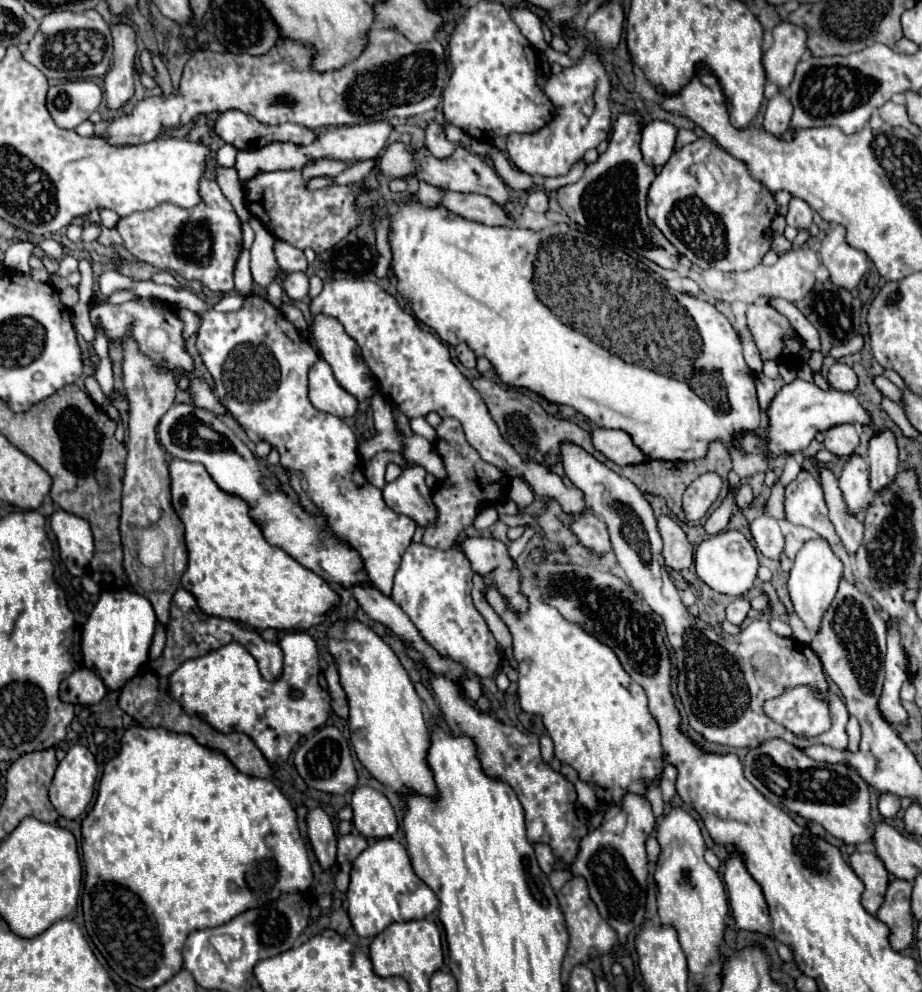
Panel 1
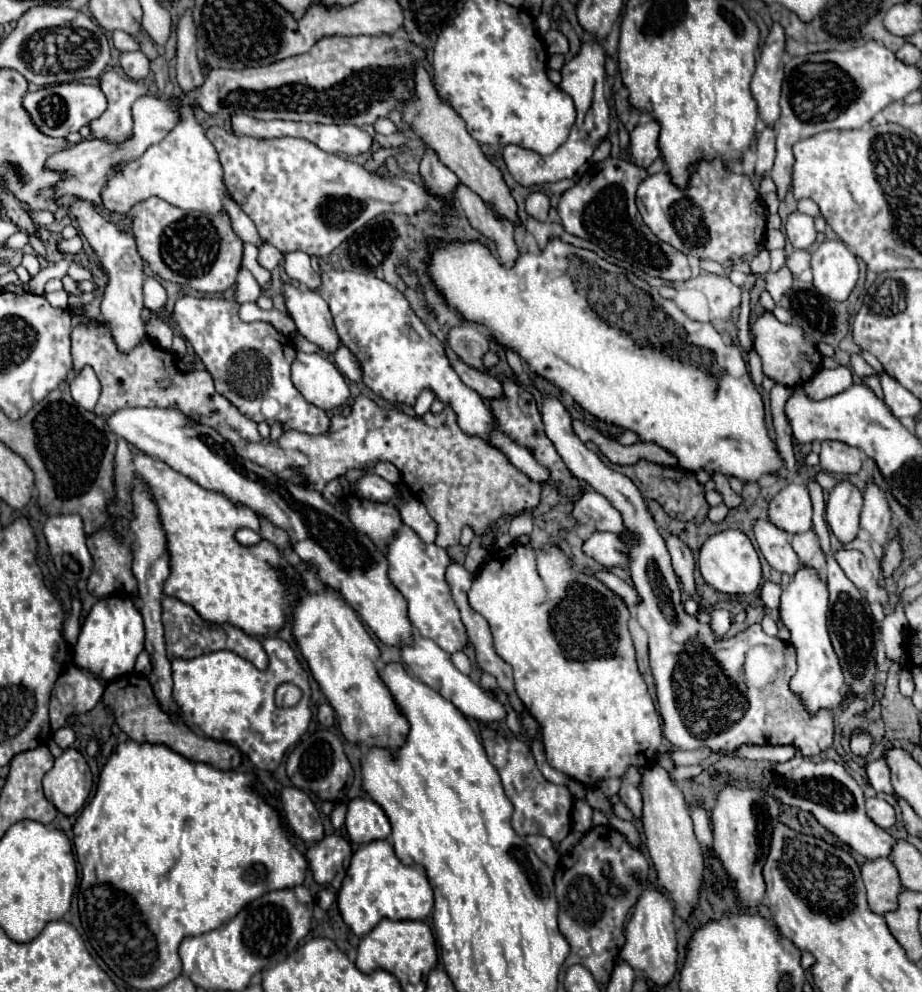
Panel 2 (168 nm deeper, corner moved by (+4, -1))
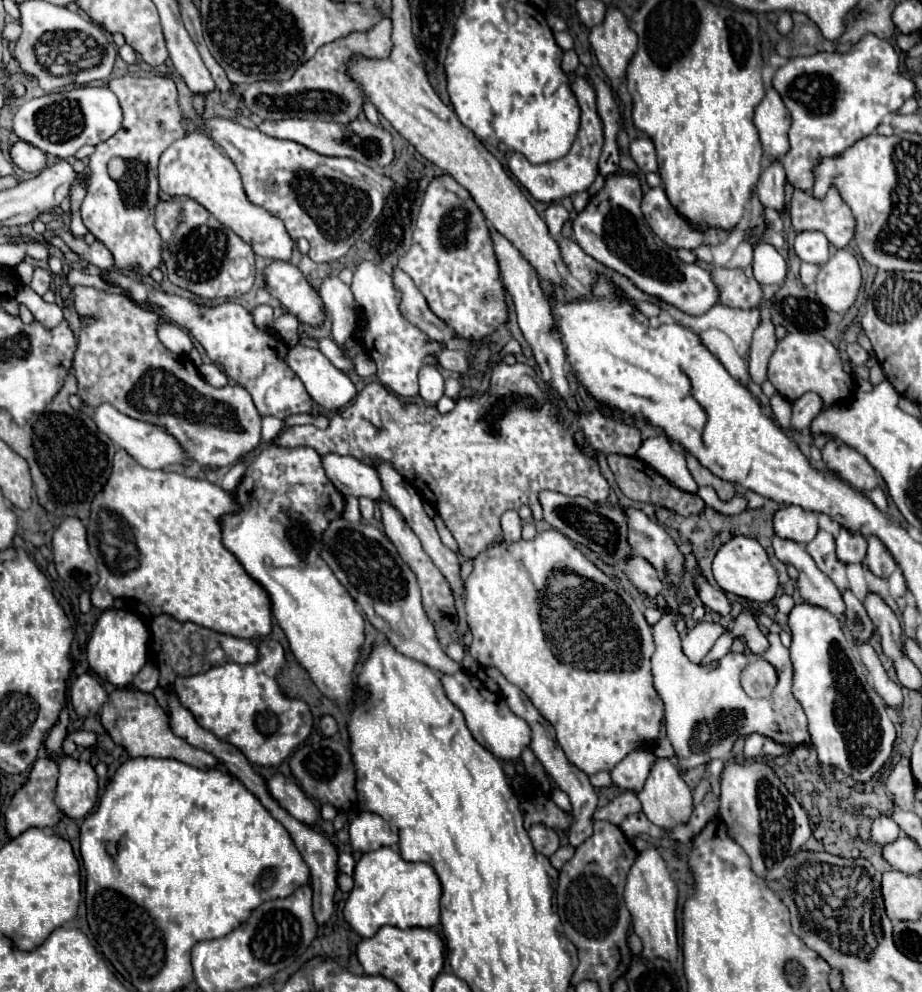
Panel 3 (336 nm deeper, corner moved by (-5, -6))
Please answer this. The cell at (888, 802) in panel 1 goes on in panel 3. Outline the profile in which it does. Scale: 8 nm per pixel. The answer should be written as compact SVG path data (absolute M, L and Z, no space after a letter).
M882 816L878 820L872 822L872 830L870 830L870 840L876 844L876 846L886 846L886 844L892 844L896 838L898 838L900 830L898 830L898 824L888 818L888 816Z

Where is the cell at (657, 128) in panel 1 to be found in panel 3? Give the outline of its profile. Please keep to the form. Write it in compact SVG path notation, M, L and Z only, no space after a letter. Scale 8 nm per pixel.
M642 136L630 142L630 156L632 160L638 164L638 168L642 172L656 172L658 164L656 164L656 150L650 138Z

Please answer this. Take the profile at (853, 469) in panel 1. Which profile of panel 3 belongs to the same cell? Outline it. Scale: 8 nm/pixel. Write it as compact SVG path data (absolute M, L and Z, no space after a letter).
M840 530L836 536L836 558L842 564L862 562L866 558L866 538L860 534L850 534L848 530Z

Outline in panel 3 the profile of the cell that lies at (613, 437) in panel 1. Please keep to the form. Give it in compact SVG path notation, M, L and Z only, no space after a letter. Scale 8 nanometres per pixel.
M666 434L644 440L636 456L638 456L638 460L652 466L658 474L662 474L676 488L696 494L698 484L694 482L694 478L688 472L686 452L682 448L678 448L674 442L670 442Z

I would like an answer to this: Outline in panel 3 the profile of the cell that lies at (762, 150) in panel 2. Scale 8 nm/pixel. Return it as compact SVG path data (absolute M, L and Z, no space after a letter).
M772 162L766 166L766 170L760 176L758 182L758 198L766 208L776 210L778 214L782 214L786 210L786 200L784 200L784 182L786 182L786 174L780 162Z

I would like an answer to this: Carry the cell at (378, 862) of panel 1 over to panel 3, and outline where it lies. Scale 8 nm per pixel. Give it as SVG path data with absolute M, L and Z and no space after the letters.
M380 848L374 852L366 852L354 868L354 888L348 894L346 906L344 906L344 918L350 924L354 932L358 932L362 938L372 938L378 928L390 924L396 928L434 928L440 922L440 880L434 872L434 868L426 862L406 862L394 848Z

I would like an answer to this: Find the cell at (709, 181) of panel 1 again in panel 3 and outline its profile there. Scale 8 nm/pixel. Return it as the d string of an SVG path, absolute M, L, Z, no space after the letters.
M662 186L650 188L642 198L642 214L656 236L672 248L692 250L700 244L720 244L726 242L730 232L710 228L706 232L698 232L692 228L668 202Z

